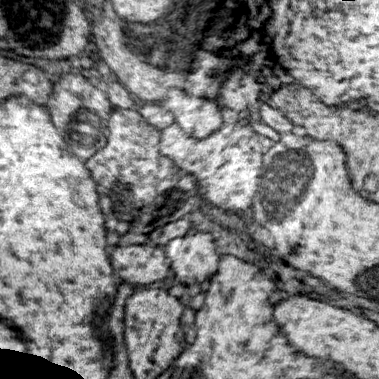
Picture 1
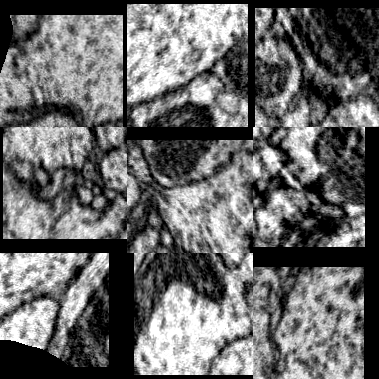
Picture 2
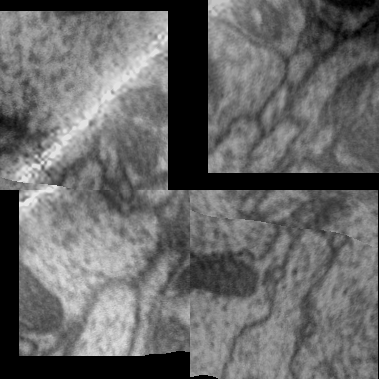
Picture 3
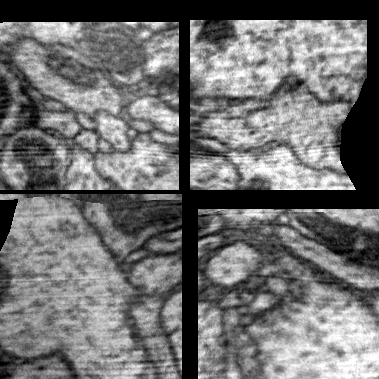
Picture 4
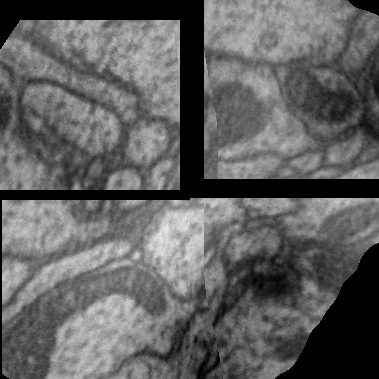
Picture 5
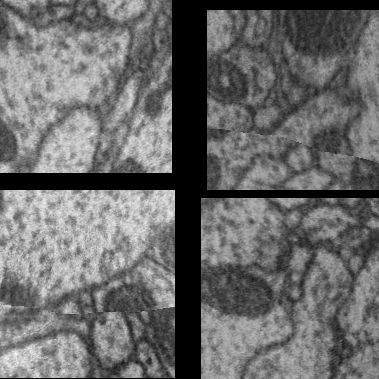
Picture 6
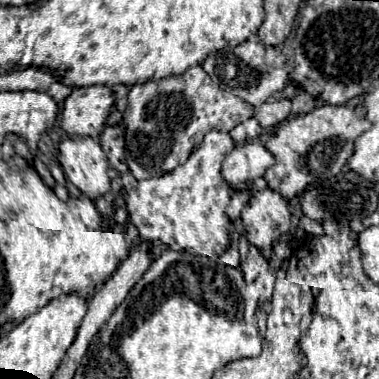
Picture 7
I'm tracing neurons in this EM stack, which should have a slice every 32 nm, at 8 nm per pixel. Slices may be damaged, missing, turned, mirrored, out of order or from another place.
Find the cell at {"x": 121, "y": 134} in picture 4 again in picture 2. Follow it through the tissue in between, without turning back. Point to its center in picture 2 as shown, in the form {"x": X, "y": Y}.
{"x": 264, "y": 165}

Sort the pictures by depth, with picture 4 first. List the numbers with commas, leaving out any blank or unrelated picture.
4, 5, 2, 7, 3, 6, 1

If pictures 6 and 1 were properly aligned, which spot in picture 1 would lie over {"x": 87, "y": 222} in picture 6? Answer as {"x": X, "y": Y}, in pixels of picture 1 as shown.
{"x": 38, "y": 211}

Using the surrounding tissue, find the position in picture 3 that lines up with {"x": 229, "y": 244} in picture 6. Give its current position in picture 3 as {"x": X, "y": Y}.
{"x": 221, "y": 235}

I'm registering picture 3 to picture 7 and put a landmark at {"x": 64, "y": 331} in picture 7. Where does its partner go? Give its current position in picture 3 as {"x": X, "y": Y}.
{"x": 125, "y": 316}

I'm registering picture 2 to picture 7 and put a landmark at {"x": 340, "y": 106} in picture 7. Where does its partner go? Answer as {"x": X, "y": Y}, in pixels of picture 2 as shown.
{"x": 351, "y": 101}

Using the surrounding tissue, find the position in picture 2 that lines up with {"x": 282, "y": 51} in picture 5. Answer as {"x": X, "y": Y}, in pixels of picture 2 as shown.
{"x": 215, "y": 51}

